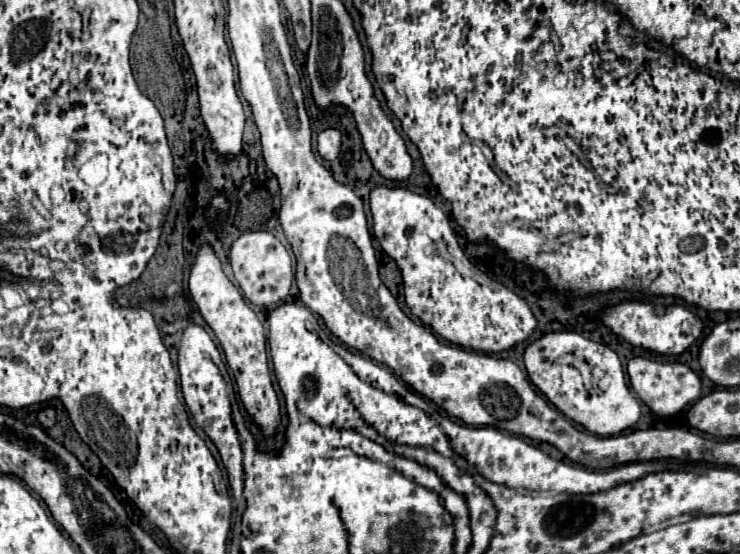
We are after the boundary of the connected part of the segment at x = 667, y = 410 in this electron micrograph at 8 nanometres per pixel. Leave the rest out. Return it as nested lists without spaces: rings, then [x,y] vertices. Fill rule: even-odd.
[[[632,357],[628,361],[628,377],[638,397],[658,415],[674,415],[700,397],[700,377],[682,363],[660,363],[646,357]]]

